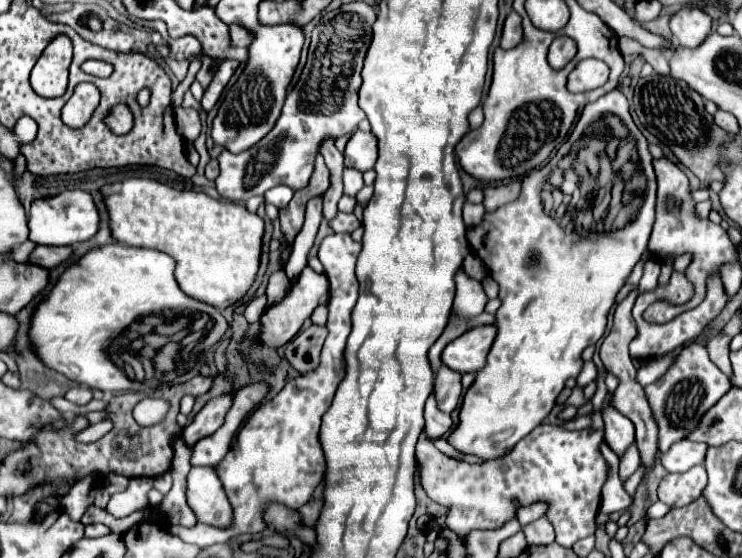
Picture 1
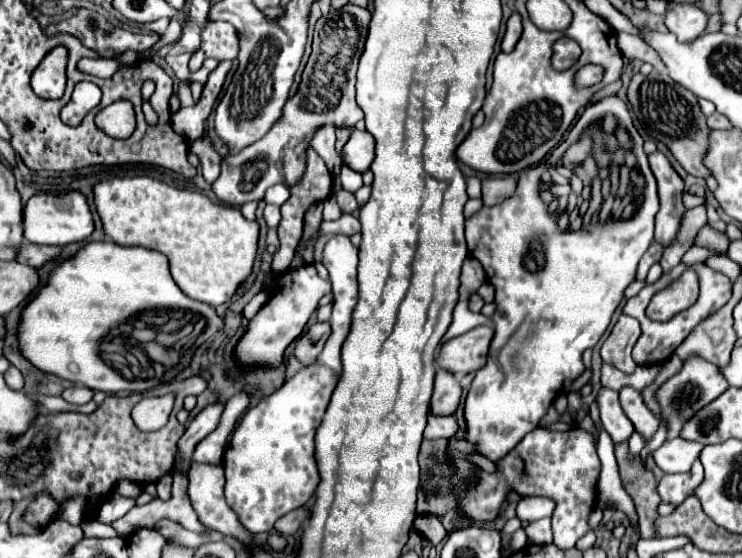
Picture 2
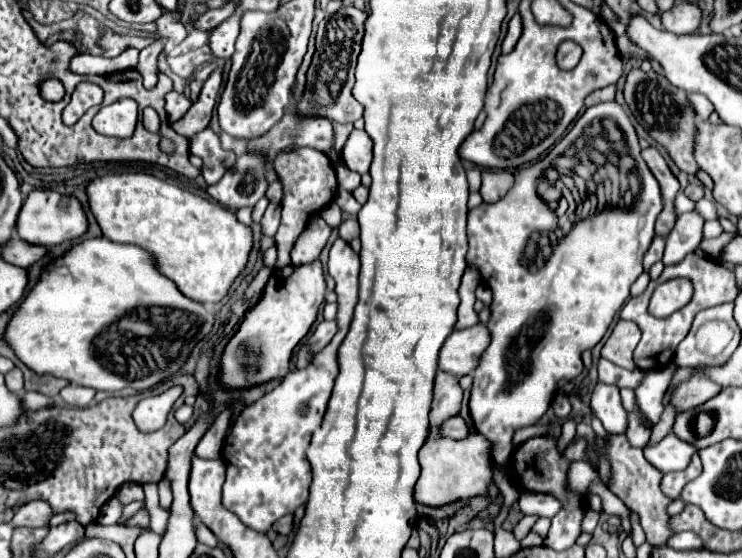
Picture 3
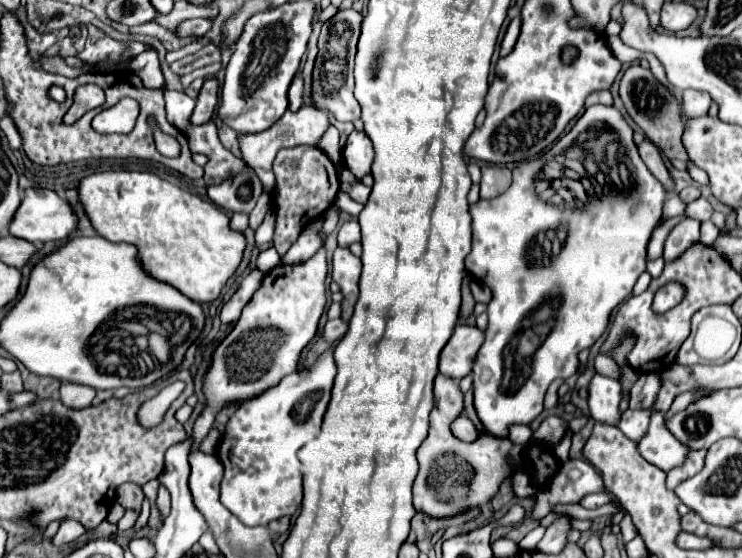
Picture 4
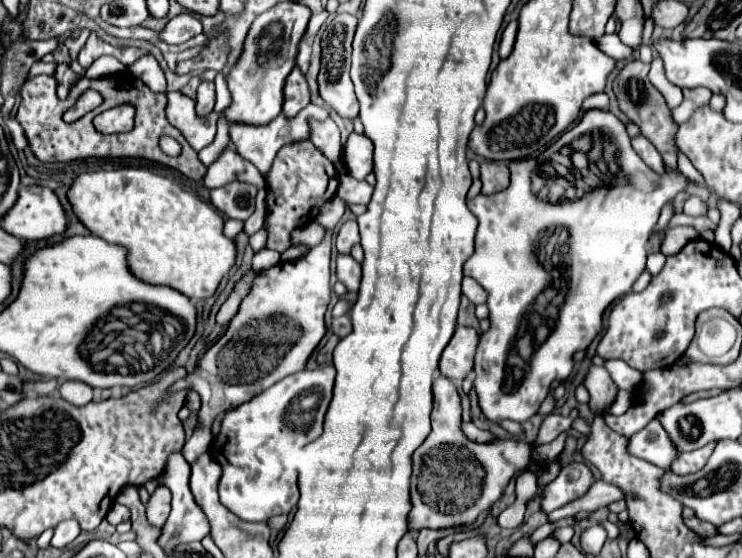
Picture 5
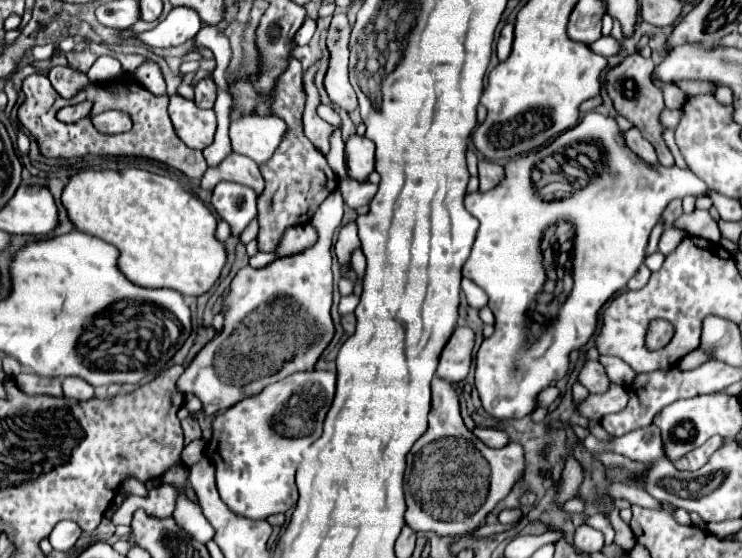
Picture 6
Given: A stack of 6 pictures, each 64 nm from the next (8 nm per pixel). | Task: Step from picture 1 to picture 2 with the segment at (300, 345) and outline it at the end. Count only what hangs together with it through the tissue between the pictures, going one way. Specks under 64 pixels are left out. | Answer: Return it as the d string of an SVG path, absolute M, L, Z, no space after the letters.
M316 322L314 326L310 326L306 332L302 332L296 340L294 346L294 356L304 364L304 366L312 366L318 358L318 354L324 348L324 342L330 336L330 324L328 322Z

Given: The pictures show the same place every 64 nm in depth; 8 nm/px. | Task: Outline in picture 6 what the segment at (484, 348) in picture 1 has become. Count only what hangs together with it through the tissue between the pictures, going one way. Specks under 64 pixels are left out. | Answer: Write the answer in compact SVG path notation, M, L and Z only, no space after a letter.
M456 328L440 354L436 376L454 384L462 382L470 372L472 348L474 348L474 332L470 328Z

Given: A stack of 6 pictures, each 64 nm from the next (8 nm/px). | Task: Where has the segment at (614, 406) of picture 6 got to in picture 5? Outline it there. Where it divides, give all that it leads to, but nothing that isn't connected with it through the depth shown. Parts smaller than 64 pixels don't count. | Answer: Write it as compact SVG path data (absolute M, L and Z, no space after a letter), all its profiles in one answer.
M618 390L618 396L616 396L614 404L608 408L608 412L614 414L614 416L620 416L620 414L624 414L630 406L632 406L632 394L626 392L626 390Z

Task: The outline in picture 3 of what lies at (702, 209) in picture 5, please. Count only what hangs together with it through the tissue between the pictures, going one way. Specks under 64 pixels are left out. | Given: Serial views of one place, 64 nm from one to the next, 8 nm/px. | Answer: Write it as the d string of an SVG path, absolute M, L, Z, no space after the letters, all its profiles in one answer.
M702 198L700 202L696 202L696 210L698 210L706 220L710 220L710 218L718 218L714 204L712 204L712 202L708 202L706 198Z

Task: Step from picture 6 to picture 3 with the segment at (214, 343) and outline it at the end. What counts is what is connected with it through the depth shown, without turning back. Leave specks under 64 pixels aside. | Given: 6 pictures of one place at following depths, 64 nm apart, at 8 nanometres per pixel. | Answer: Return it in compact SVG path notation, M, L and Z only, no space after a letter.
M318 260L304 266L286 266L274 270L260 302L252 308L252 312L246 312L240 330L232 336L222 354L222 386L248 388L278 376L286 376L292 350L316 320L324 296L326 280L324 268Z

